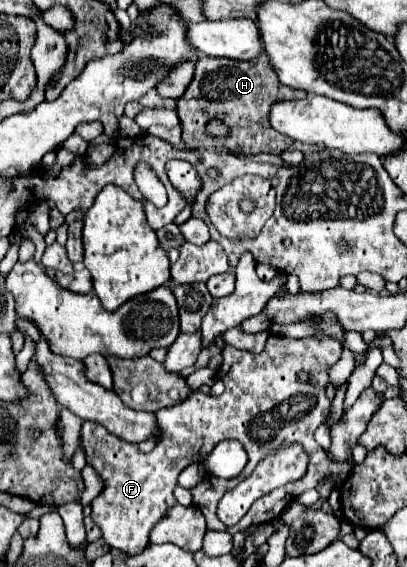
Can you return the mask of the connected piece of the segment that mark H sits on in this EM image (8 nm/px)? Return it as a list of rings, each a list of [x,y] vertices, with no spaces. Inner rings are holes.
[[[258,55],[250,61],[234,61],[224,57],[200,57],[196,61],[196,73],[188,91],[178,99],[176,113],[182,127],[182,141],[190,149],[218,147],[232,153],[284,153],[294,139],[284,137],[270,125],[270,107],[276,101],[304,99],[306,91],[296,91],[278,83],[276,75],[268,67],[268,57]],[[210,119],[218,119],[228,127],[228,137],[210,137],[206,125]]]

